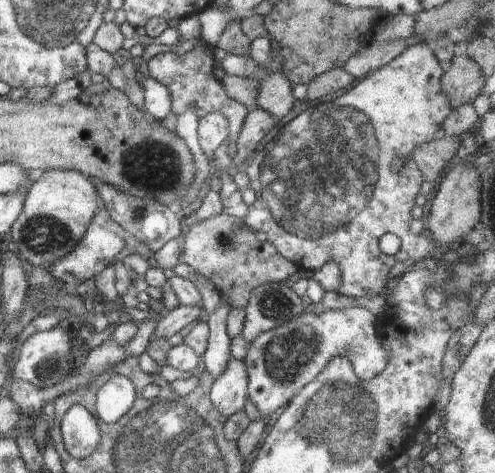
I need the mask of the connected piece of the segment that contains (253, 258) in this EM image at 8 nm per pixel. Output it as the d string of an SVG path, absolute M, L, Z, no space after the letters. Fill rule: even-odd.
M224 212L185 229L181 242L181 260L200 276L212 280L221 296L228 298L232 309L244 307L250 298L250 292L258 284L289 283L288 278L299 272L299 268L290 260L286 260L272 244L268 241L258 241L243 219Z

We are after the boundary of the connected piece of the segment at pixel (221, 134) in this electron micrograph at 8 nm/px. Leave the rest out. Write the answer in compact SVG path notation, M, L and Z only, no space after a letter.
M219 112L208 113L198 120L197 135L200 148L206 157L222 149L228 141L229 134L227 120Z

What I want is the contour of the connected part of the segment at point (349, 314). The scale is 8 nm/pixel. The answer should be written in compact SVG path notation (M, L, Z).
M349 305L348 308L330 309L320 314L303 311L298 318L262 332L256 340L247 344L246 356L242 358L248 372L247 396L250 402L256 405L265 419L272 420L306 384L310 384L326 368L334 356L344 356L350 360L360 380L374 378L384 370L388 362L387 352L380 341L378 323L378 316L368 309Z

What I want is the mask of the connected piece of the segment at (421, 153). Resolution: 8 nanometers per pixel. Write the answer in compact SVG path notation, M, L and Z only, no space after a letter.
M446 136L417 145L412 153L414 163L422 172L424 181L434 183L446 168L448 162L455 157L461 138Z

